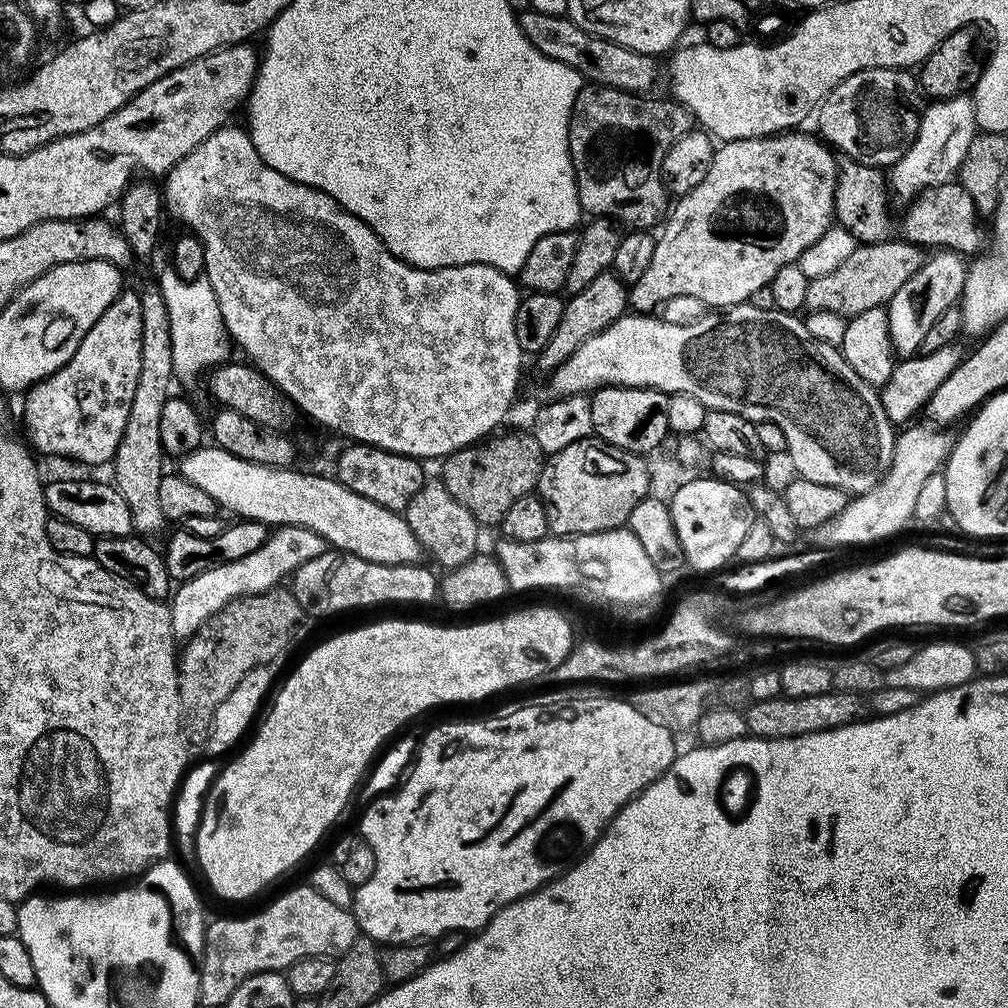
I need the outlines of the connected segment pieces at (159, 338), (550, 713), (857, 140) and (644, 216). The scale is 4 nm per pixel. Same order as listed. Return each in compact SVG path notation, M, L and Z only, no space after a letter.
M152 286L145 292L141 291L139 297L142 302L142 374L138 374L138 390L134 392L134 402L130 406L130 418L126 418L122 442L118 442L116 457L110 461L110 480L122 498L126 498L126 506L130 506L133 529L137 533L148 534L144 532L156 532L166 524L160 496L162 478L166 474L166 453L160 445L160 421L162 406L173 391L176 371L170 342L170 320L159 287Z
M584 696L557 708L547 708L544 704L528 704L517 712L505 716L488 716L485 720L460 720L457 724L440 724L424 736L416 761L404 780L404 785L389 796L380 796L360 816L359 835L374 850L376 869L370 882L359 885L352 898L352 913L361 933L367 939L381 945L411 944L425 938L439 938L448 932L475 934L485 928L508 904L513 904L531 892L537 892L544 885L556 880L568 871L576 861L596 845L598 838L608 829L608 823L624 809L646 786L650 786L675 762L678 755L677 737L666 726L657 726L645 718L631 702L619 700L616 696Z
M867 68L850 74L850 78L834 86L828 97L820 101L814 121L816 120L817 126L820 127L819 135L824 143L835 149L837 153L844 152L840 154L847 159L857 160L859 164L888 170L900 161L916 136L922 111L920 100L922 101L920 85L911 71L903 68Z
M588 82L581 87L578 98L574 98L568 123L568 149L572 155L581 209L592 218L609 216L628 230L652 230L656 223L657 227L665 219L670 208L670 197L660 177L662 158L666 150L682 138L682 134L694 128L694 117L685 104L679 104L674 98L648 99L652 98Z

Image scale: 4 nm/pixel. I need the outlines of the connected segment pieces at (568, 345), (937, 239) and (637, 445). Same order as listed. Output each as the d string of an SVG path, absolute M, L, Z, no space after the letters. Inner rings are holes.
M615 271L598 274L598 278L594 278L586 290L573 292L565 299L558 330L554 330L554 338L550 338L550 342L546 342L544 349L535 357L537 366L545 374L555 372L562 362L566 362L566 358L570 358L570 354L574 354L574 350L578 350L578 346L582 346L582 342L586 342L586 338L594 338L594 334L606 330L606 326L625 316L629 308L629 289L618 279Z
M959 182L927 188L909 204L912 205L904 212L904 233L902 233L907 243L923 246L928 250L939 248L951 250L968 258L975 257L985 247L986 228L985 225L984 228L980 225L981 213L977 212L974 206L974 198L966 194L966 190Z
M608 384L598 388L590 396L590 413L593 433L599 440L610 446L618 446L627 452L652 454L670 434L666 406L669 393L660 392L657 388L623 388Z

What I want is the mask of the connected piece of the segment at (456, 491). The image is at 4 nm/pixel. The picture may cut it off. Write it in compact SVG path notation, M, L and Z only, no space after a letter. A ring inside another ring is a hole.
M531 431L503 432L493 435L483 442L469 444L468 447L460 448L443 457L441 464L444 465L438 472L438 479L446 486L446 490L450 490L453 498L461 506L466 506L466 510L470 510L470 514L474 514L476 523L481 526L487 526L487 524L499 526L502 518L506 518L506 510L510 510L511 504L516 499L535 493L536 483L544 469L546 455Z

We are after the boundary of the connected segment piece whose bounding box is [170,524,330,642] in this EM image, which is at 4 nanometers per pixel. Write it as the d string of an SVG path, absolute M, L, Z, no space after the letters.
M279 525L275 530L269 531L268 540L262 542L262 546L254 550L254 554L246 554L246 558L238 558L238 562L214 566L214 570L206 570L206 574L198 574L198 578L183 581L171 593L173 637L180 642L187 641L188 637L194 635L211 616L222 611L230 601L239 600L242 596L257 596L283 585L296 568L318 558L329 551L329 548L322 534L306 530L306 526Z

